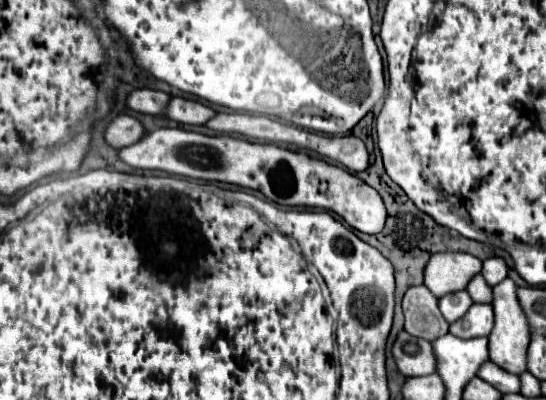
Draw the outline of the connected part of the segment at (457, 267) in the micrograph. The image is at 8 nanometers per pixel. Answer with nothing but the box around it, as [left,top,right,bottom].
[424,253,482,297]

